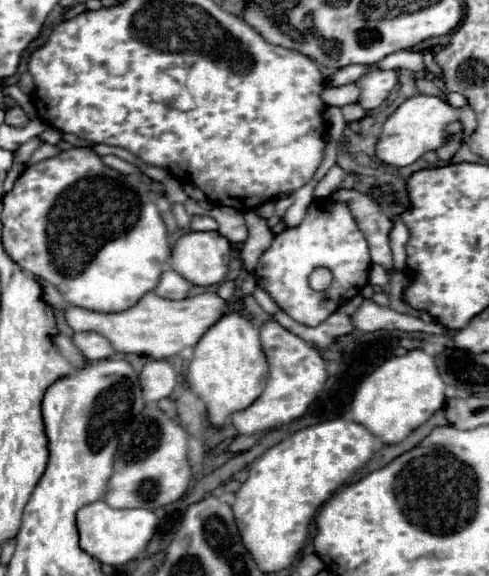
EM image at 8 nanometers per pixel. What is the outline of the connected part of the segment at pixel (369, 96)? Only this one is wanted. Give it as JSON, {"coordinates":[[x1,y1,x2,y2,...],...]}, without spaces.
{"coordinates":[[370,69,368,73,364,73,356,85,360,87,360,95,358,95,358,103,370,111,380,107,388,95,392,93,392,89,398,85,398,71,390,69]]}

